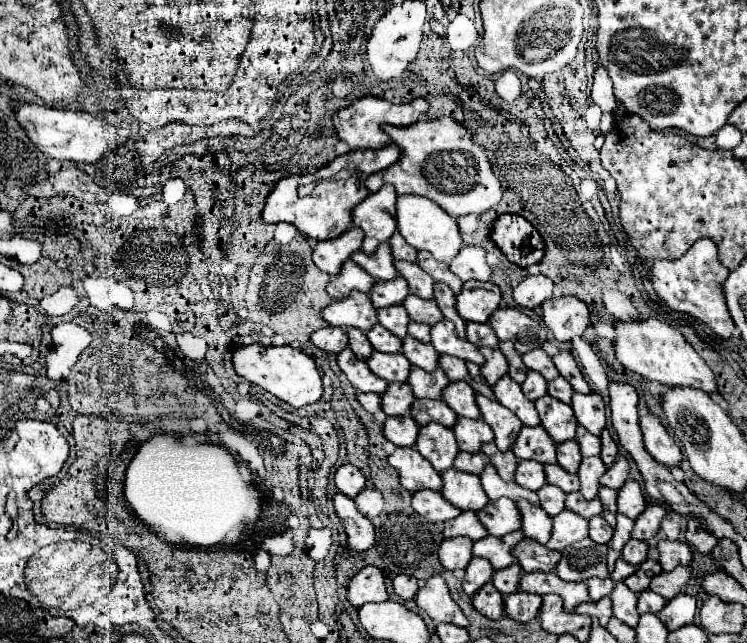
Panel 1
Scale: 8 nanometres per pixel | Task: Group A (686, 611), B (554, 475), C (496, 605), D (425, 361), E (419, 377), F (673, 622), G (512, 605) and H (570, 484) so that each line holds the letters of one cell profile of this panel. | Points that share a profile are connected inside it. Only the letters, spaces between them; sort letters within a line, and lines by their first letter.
A F
B H
C
D
E
G

